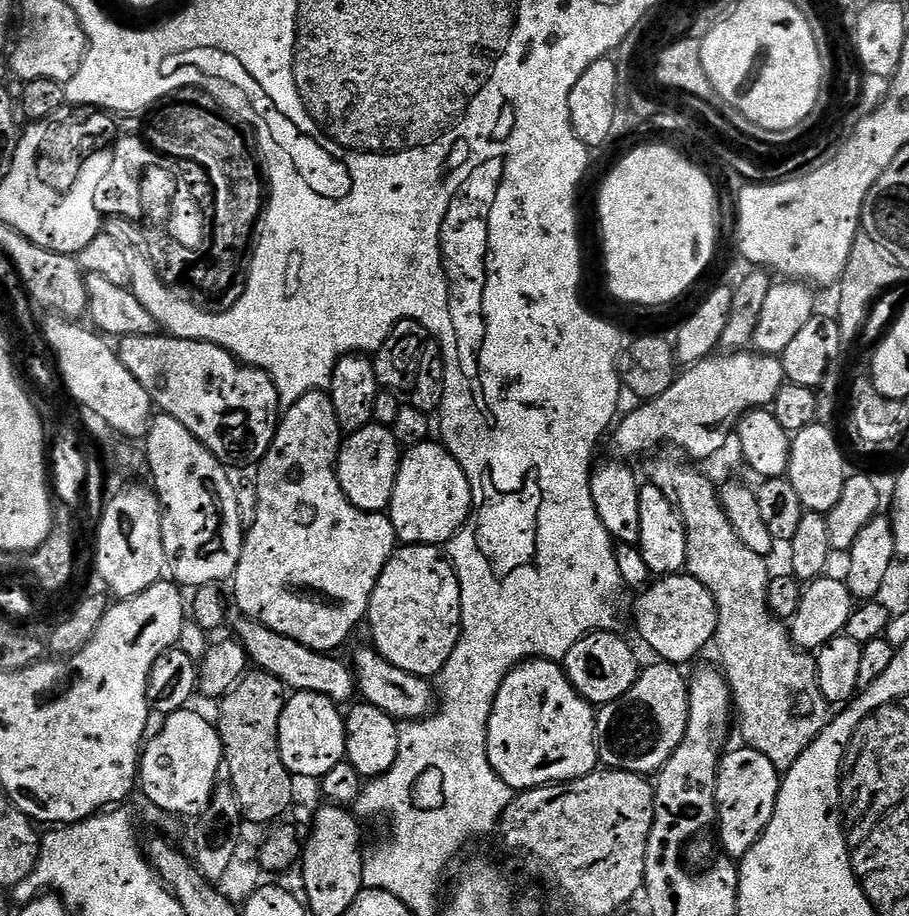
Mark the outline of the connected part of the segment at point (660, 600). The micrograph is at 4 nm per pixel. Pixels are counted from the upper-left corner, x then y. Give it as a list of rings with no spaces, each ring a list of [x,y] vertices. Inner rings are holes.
[[[669,574],[639,593],[636,600],[636,628],[657,652],[661,661],[684,666],[704,647],[713,643],[718,626],[718,610],[710,590],[687,574]]]

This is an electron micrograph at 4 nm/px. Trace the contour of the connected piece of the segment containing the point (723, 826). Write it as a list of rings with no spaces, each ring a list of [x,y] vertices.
[[[747,746],[739,747],[740,748],[734,749],[733,752],[732,749],[725,751],[724,755],[720,758],[720,769],[716,775],[716,824],[718,825],[718,829],[720,828],[720,842],[718,838],[718,844],[720,848],[721,846],[724,847],[723,855],[727,857],[727,859],[737,862],[743,860],[744,855],[754,846],[754,842],[758,842],[762,838],[762,834],[766,830],[766,826],[770,826],[770,818],[774,818],[774,806],[778,802],[780,781],[782,779],[781,773],[776,771],[774,762],[770,762],[770,758],[766,758],[766,754],[758,754],[758,750],[754,750]]]

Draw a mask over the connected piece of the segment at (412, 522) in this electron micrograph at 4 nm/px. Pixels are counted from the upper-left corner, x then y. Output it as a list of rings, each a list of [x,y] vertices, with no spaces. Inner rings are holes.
[[[440,442],[419,444],[401,455],[390,519],[397,541],[444,546],[464,527],[472,506],[472,487],[458,462]]]

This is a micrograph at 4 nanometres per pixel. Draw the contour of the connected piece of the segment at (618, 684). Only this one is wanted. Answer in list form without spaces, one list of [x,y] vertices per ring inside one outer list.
[[[590,632],[566,654],[562,667],[568,673],[568,680],[593,706],[603,706],[622,698],[630,686],[640,677],[642,664],[636,661],[636,652],[616,632]]]

